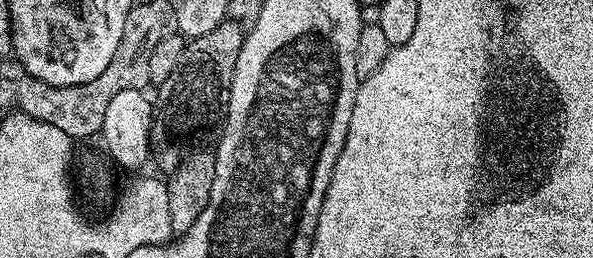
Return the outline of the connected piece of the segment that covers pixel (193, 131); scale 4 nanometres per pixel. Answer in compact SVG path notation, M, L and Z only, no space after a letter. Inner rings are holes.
M226 21L219 24L215 29L211 29L211 33L203 33L199 37L189 39L186 47L182 49L181 56L177 59L177 68L166 77L161 83L161 88L157 91L157 99L155 95L155 106L153 108L153 124L151 125L151 137L149 138L149 154L151 156L152 166L157 166L164 173L172 173L179 169L179 165L184 161L186 155L189 154L194 145L205 145L210 141L216 140L223 130L225 114L229 112L229 98L231 97L231 85L235 77L235 61L239 61L239 49L245 44L246 32L243 30L242 24L232 21Z

